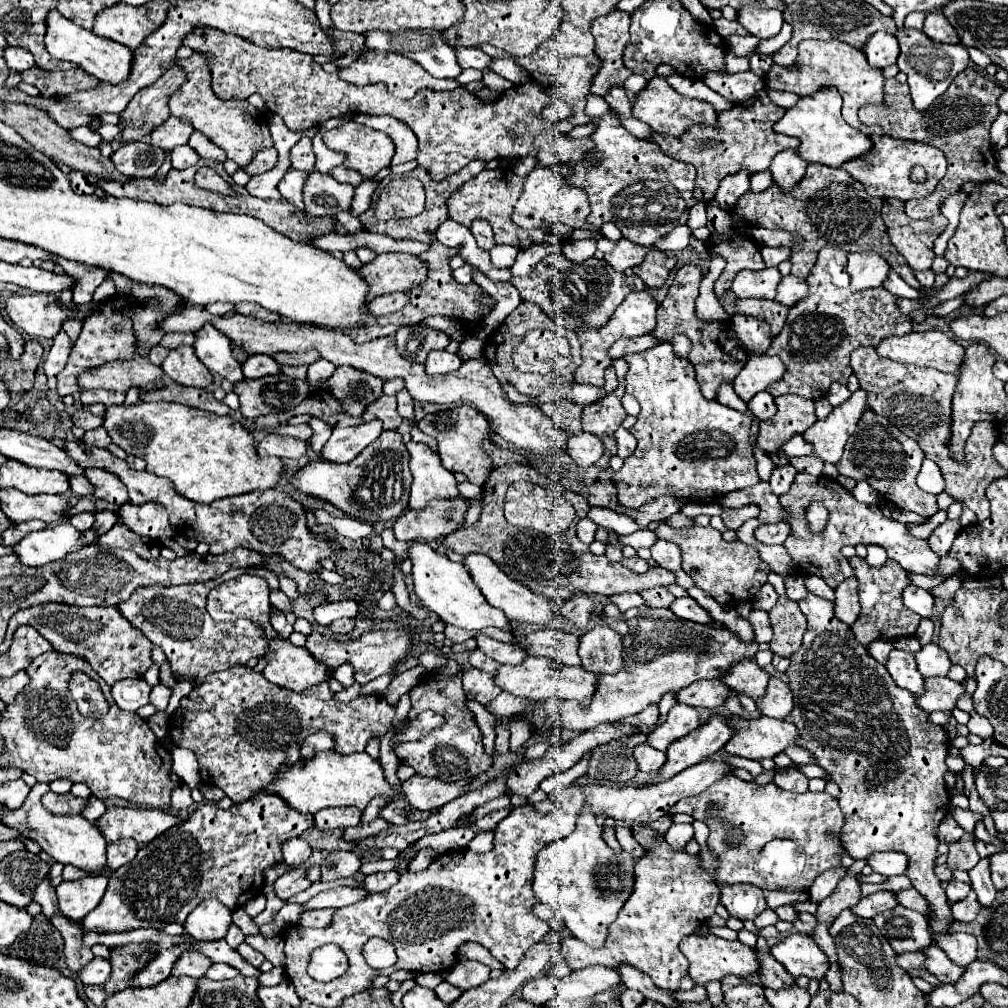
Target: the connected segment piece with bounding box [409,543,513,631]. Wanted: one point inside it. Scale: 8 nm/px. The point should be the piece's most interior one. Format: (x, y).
(444, 587)

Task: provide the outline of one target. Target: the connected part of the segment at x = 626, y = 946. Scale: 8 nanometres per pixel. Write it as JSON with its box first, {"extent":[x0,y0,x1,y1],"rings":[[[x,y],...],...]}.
{"extent":[563,827,719,991],"rings":[[[633,827],[633,837],[647,849],[647,855],[635,865],[635,891],[623,905],[613,925],[609,925],[605,947],[589,949],[589,945],[577,941],[575,937],[565,937],[563,957],[573,971],[589,965],[617,967],[619,963],[627,961],[639,971],[647,973],[653,985],[659,989],[677,991],[679,981],[689,969],[685,955],[679,951],[679,941],[697,931],[715,913],[719,889],[711,883],[709,873],[699,867],[697,855],[687,855],[683,849],[673,851],[671,845],[651,827]]]}

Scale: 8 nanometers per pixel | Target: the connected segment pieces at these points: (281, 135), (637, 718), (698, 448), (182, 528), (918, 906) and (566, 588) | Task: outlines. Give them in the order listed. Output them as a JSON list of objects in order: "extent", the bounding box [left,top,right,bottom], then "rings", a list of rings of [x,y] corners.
[{"extent":[269,113,318,157],"rings":[[[271,113],[271,119],[269,119],[269,129],[271,129],[271,135],[273,135],[273,143],[275,143],[275,149],[279,151],[279,157],[289,157],[289,151],[291,147],[301,139],[303,136],[308,136],[313,139],[318,127],[311,128],[305,131],[291,131],[285,127],[283,119],[277,115],[277,113]]]},{"extent":[621,705,659,727],"rings":[[[649,705],[641,713],[637,713],[633,717],[621,719],[621,723],[625,723],[625,725],[637,725],[637,727],[639,725],[641,727],[653,727],[653,725],[657,725],[657,721],[659,721],[659,707],[657,705]]]},{"extent":[613,343,759,509],"rings":[[[661,343],[653,349],[625,355],[623,359],[629,363],[629,373],[625,377],[627,393],[639,401],[641,413],[637,415],[637,423],[629,429],[629,433],[637,439],[637,449],[625,459],[623,467],[613,473],[613,483],[617,487],[617,499],[621,505],[637,509],[657,495],[675,495],[691,501],[717,501],[731,491],[747,489],[759,483],[755,469],[757,461],[749,447],[749,413],[739,413],[715,399],[705,399],[695,381],[693,365],[687,357],[679,357],[671,343]]]},{"extent":[53,439,337,573],"rings":[[[53,439],[53,443],[59,449],[65,449],[65,453],[69,453],[69,457],[73,457],[73,461],[77,461],[77,465],[81,465],[83,469],[99,467],[109,473],[115,473],[123,481],[123,485],[129,489],[129,501],[133,505],[141,505],[149,501],[163,505],[173,529],[179,535],[185,535],[187,539],[207,543],[209,553],[213,555],[227,553],[237,547],[247,547],[261,555],[279,555],[285,561],[291,561],[291,565],[297,565],[299,569],[305,569],[307,573],[315,573],[315,571],[321,571],[321,559],[327,559],[337,553],[335,543],[329,543],[325,539],[315,539],[315,535],[305,525],[303,507],[281,491],[275,491],[275,489],[253,491],[253,493],[245,493],[237,497],[225,497],[209,505],[199,505],[177,495],[171,481],[157,477],[149,471],[135,471],[107,449],[87,447],[83,441]]]},{"extent":[893,889,931,917],"rings":[[[901,889],[901,891],[893,891],[893,893],[895,893],[895,897],[897,897],[899,905],[909,907],[909,909],[915,909],[915,911],[923,913],[925,917],[931,913],[931,909],[929,909],[927,901],[925,901],[925,899],[923,899],[915,889]]]},{"extent":[443,465,675,605],"rings":[[[505,465],[505,467],[499,467],[495,471],[489,473],[483,489],[485,489],[485,499],[483,499],[483,509],[481,509],[481,515],[479,519],[467,527],[467,529],[461,529],[453,535],[447,535],[443,545],[455,553],[461,553],[461,555],[469,555],[469,553],[483,553],[483,555],[489,555],[495,565],[507,575],[507,577],[513,577],[513,581],[519,581],[521,585],[525,585],[527,589],[531,589],[533,593],[537,595],[545,595],[549,597],[551,601],[557,601],[559,605],[563,605],[567,599],[571,599],[571,595],[583,591],[583,593],[597,593],[597,595],[615,595],[615,593],[639,593],[639,591],[645,591],[645,589],[651,589],[651,587],[657,587],[657,585],[673,585],[675,583],[675,577],[663,569],[663,567],[651,567],[645,575],[635,575],[631,573],[627,567],[623,567],[621,563],[611,563],[607,557],[595,557],[589,547],[585,543],[579,541],[577,533],[575,533],[575,525],[581,517],[587,517],[589,509],[575,509],[577,511],[577,517],[573,519],[573,525],[569,525],[569,531],[565,533],[559,533],[559,535],[531,535],[529,531],[523,531],[523,529],[513,529],[504,517],[504,499],[505,491],[507,487],[513,483],[513,481],[543,481],[547,487],[549,487],[549,479],[545,477],[539,477],[539,473],[529,467],[529,465]]]}]

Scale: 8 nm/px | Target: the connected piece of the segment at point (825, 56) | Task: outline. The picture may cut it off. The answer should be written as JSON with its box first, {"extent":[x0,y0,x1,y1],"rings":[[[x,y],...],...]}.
{"extent":[765,39,883,135],"rings":[[[829,39],[829,41],[801,41],[799,43],[799,55],[795,59],[795,65],[793,67],[779,67],[777,71],[777,77],[775,77],[775,65],[771,67],[771,71],[765,75],[765,83],[769,89],[783,89],[783,91],[791,91],[795,95],[811,95],[815,93],[817,89],[825,87],[825,85],[833,85],[839,89],[841,97],[843,97],[843,119],[871,135],[871,133],[879,133],[883,135],[883,129],[881,127],[867,127],[867,125],[861,125],[859,117],[857,117],[857,111],[863,107],[863,105],[869,105],[869,103],[881,103],[883,101],[883,71],[879,69],[873,69],[867,61],[865,61],[865,53],[851,47],[851,45],[845,45],[843,41],[837,41],[837,39]]]}

